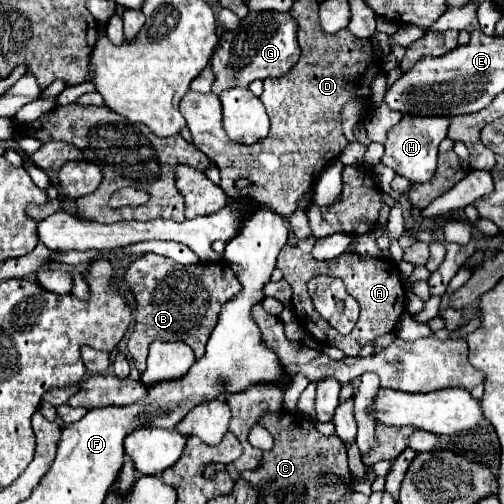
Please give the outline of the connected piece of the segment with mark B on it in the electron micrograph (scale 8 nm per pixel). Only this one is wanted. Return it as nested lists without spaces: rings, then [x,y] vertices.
[[[156,253],[136,259],[126,271],[126,283],[138,303],[136,325],[128,337],[128,353],[138,371],[146,369],[148,345],[152,341],[184,341],[192,347],[196,359],[200,359],[222,305],[240,291],[240,283],[228,263],[198,261],[194,265],[180,265]]]

